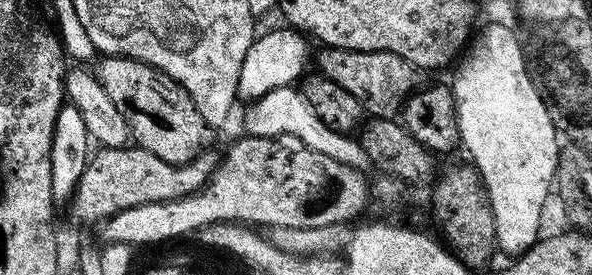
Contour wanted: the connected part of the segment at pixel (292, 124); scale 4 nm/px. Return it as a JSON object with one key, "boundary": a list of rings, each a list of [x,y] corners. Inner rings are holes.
{"boundary":[[[280,86],[267,91],[261,98],[252,99],[248,103],[249,111],[245,114],[245,126],[250,135],[255,138],[281,138],[290,134],[298,138],[300,145],[306,150],[323,152],[323,156],[331,156],[331,160],[339,160],[344,166],[361,168],[366,165],[365,149],[360,141],[354,137],[340,134],[338,130],[331,129],[319,116],[315,116],[315,108],[307,104],[300,89],[293,86]]]}

